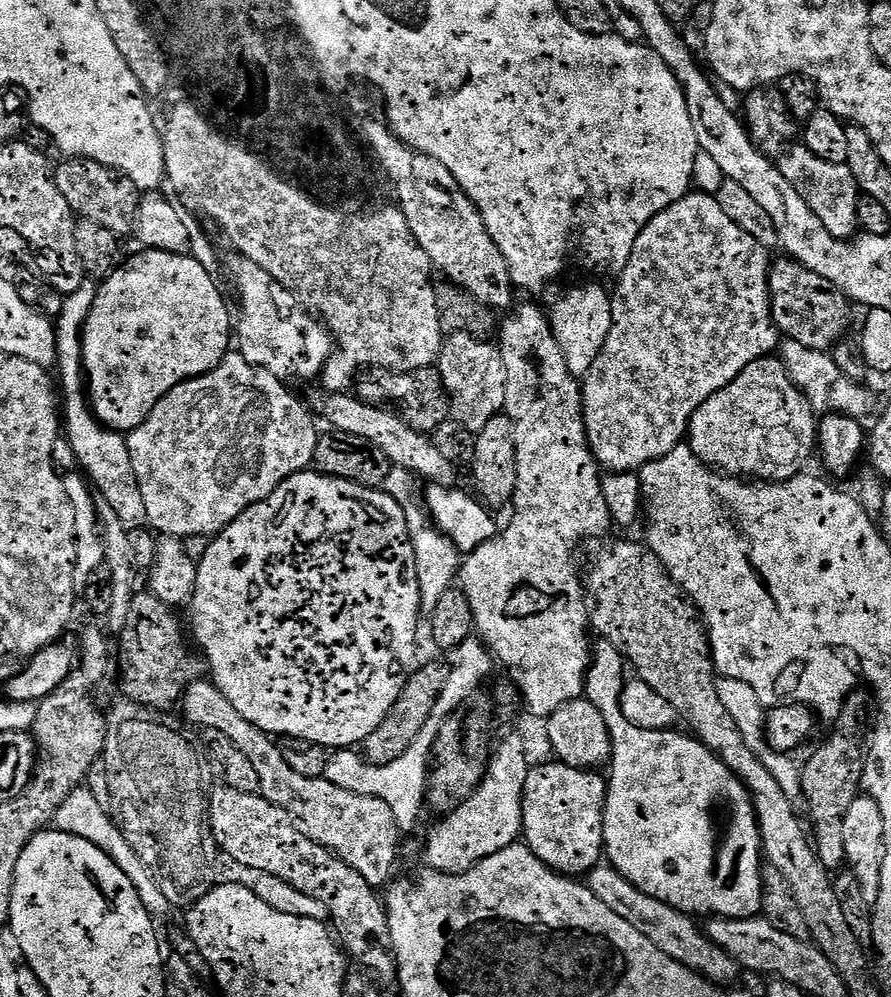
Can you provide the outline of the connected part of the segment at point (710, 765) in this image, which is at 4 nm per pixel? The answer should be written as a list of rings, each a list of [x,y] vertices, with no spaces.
[[[605,638],[597,639],[598,642],[594,642],[592,646],[592,664],[593,666],[589,669],[587,673],[587,678],[585,680],[585,695],[587,699],[591,701],[595,707],[600,710],[600,716],[602,721],[605,724],[610,725],[612,728],[611,732],[614,732],[613,736],[616,736],[616,740],[608,740],[608,742],[616,742],[616,748],[610,752],[609,758],[611,760],[610,767],[608,767],[608,774],[614,777],[614,784],[606,784],[606,795],[604,798],[604,852],[606,853],[607,863],[611,864],[616,871],[620,872],[621,875],[626,877],[628,881],[633,884],[638,890],[645,892],[647,896],[653,896],[654,899],[661,900],[662,902],[669,904],[671,908],[677,908],[679,912],[686,912],[689,916],[693,918],[701,918],[700,916],[708,916],[707,918],[756,918],[761,915],[760,907],[764,904],[764,888],[760,885],[760,860],[762,864],[762,849],[760,846],[760,825],[756,822],[756,810],[752,806],[751,797],[746,793],[745,785],[741,784],[739,780],[736,779],[736,775],[733,774],[731,770],[724,765],[723,760],[720,759],[717,753],[713,752],[712,749],[708,748],[706,745],[699,742],[699,740],[693,738],[691,735],[685,734],[683,736],[682,733],[678,732],[679,730],[657,730],[654,734],[640,734],[638,730],[632,730],[630,728],[630,723],[625,717],[623,717],[622,713],[619,711],[619,707],[617,705],[612,704],[612,706],[604,706],[604,694],[606,692],[606,678],[610,677],[611,674],[620,674],[623,672],[624,668],[626,669],[626,662],[624,658],[621,656],[619,651],[613,646],[610,641]]]

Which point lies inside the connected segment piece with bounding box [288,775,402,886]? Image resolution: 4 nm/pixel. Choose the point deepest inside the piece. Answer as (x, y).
(361, 830)

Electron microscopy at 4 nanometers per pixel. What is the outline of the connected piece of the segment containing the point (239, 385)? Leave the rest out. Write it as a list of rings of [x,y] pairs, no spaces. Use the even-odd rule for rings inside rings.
[[[229,354],[225,356],[224,361],[217,366],[213,372],[208,372],[205,376],[196,376],[193,380],[182,382],[174,386],[159,400],[154,406],[154,410],[142,423],[127,433],[126,441],[128,443],[129,460],[132,463],[133,473],[137,476],[137,487],[139,488],[140,498],[145,506],[147,523],[153,524],[158,533],[165,537],[185,538],[184,536],[206,536],[212,538],[220,533],[227,524],[233,524],[237,518],[244,513],[250,506],[262,502],[278,485],[283,482],[282,472],[274,472],[272,468],[266,468],[266,472],[260,472],[254,476],[254,480],[248,482],[248,490],[244,492],[244,368],[247,362],[240,354]]]

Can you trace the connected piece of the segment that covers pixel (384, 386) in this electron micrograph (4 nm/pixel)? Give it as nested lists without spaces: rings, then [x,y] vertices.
[[[435,367],[419,368],[410,373],[394,373],[388,369],[369,369],[357,377],[355,388],[355,395],[361,402],[373,408],[393,408],[400,420],[414,432],[430,434],[436,426],[447,421],[447,413],[443,411],[444,393],[441,377]]]

